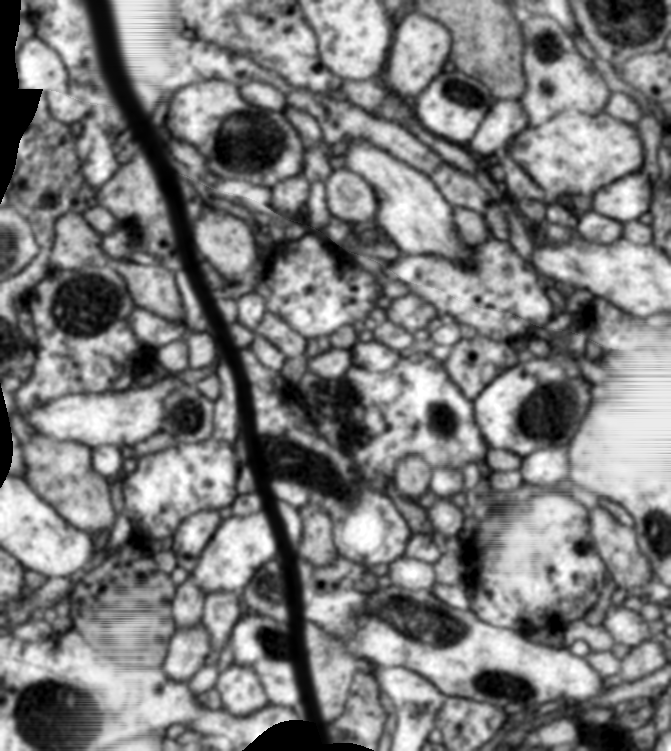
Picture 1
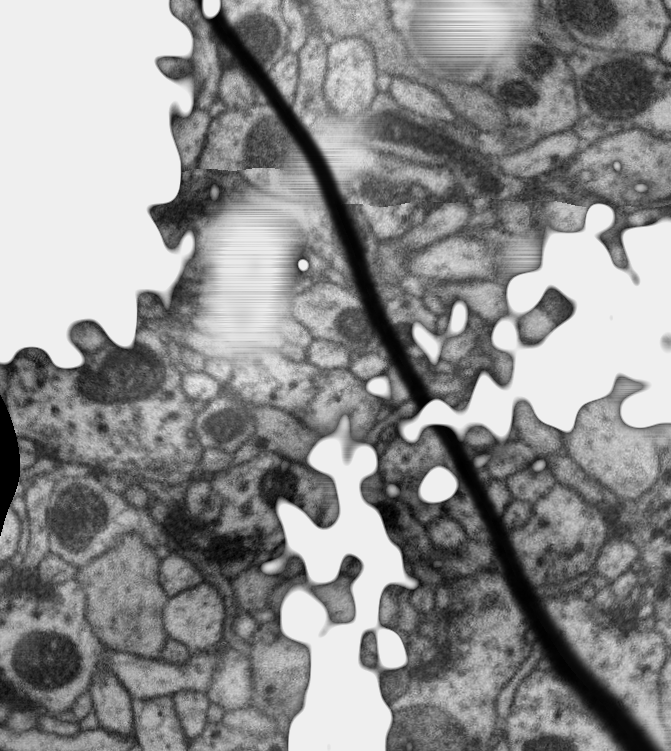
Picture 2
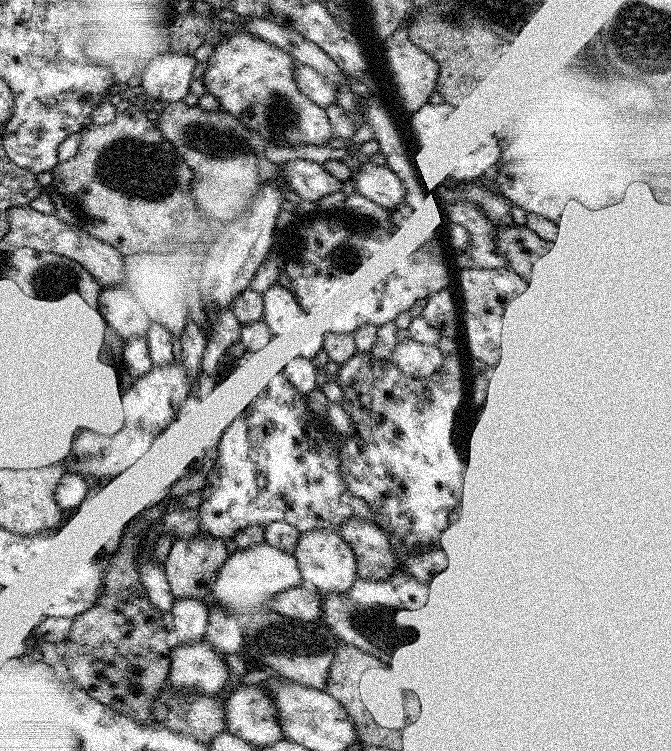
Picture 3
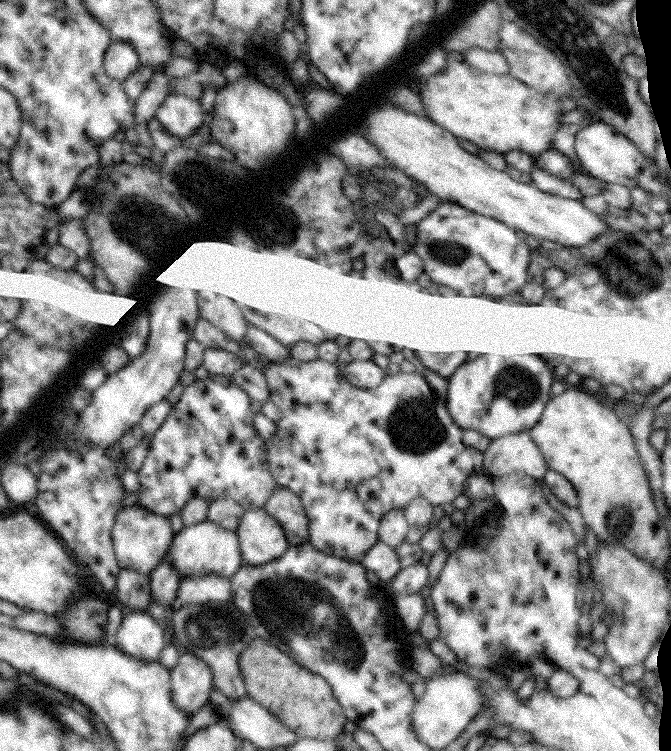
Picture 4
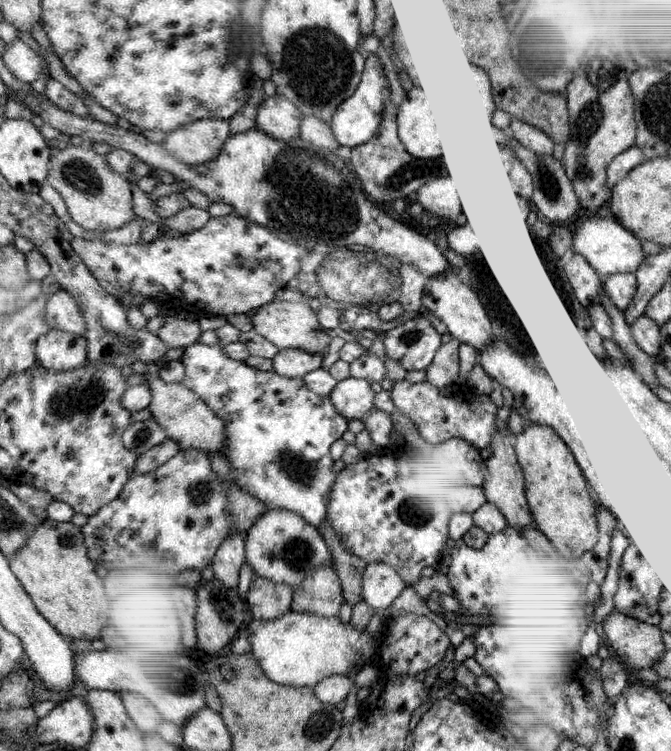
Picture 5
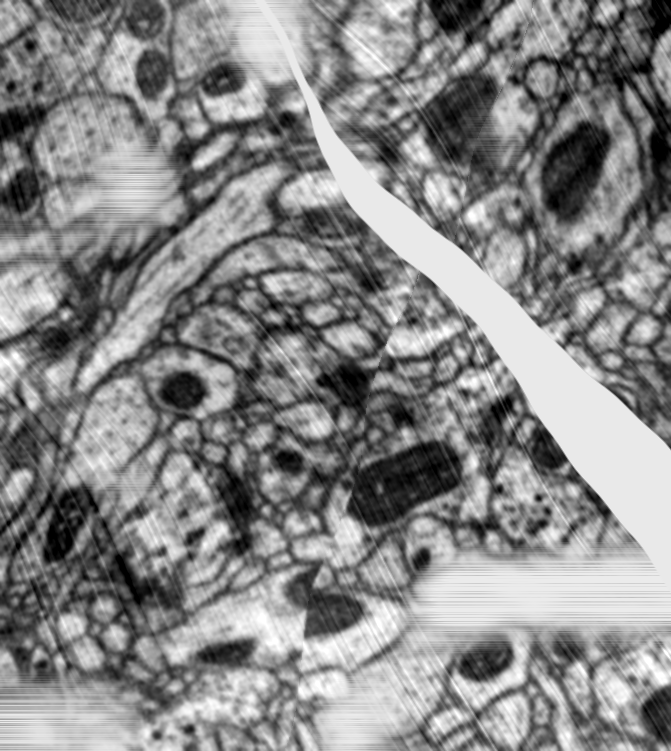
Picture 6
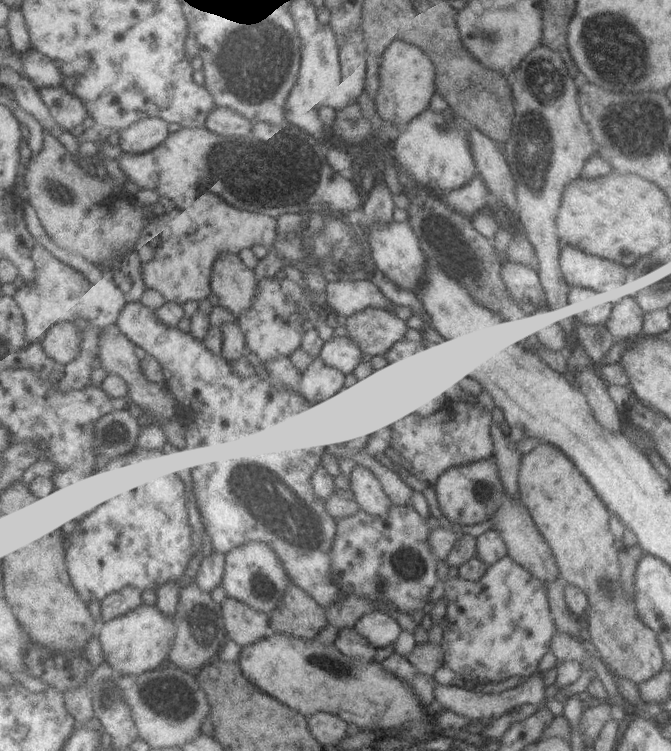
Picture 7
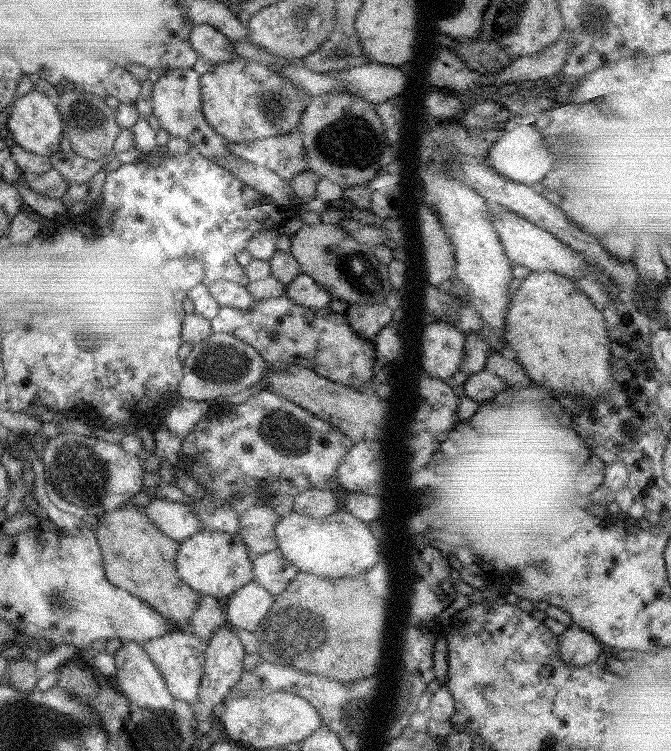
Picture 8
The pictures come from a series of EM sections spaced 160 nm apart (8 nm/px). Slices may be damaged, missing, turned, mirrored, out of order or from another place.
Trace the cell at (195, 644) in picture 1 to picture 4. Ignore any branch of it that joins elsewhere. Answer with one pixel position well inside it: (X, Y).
(139, 635)

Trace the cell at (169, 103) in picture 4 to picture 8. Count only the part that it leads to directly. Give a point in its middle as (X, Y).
(177, 97)

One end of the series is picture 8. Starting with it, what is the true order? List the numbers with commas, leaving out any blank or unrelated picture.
8, 2, 5, 7, 6, 1, 3, 4

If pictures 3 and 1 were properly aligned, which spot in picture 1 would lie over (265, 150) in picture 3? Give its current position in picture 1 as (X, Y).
(229, 174)

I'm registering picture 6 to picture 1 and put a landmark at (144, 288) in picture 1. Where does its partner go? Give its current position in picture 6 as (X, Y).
(634, 301)

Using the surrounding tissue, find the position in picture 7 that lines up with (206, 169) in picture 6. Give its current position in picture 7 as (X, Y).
(462, 228)

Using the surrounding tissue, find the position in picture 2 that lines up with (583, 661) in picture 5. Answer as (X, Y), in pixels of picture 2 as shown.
(630, 635)

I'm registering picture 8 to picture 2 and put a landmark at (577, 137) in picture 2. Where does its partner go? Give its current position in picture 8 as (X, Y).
(555, 64)

